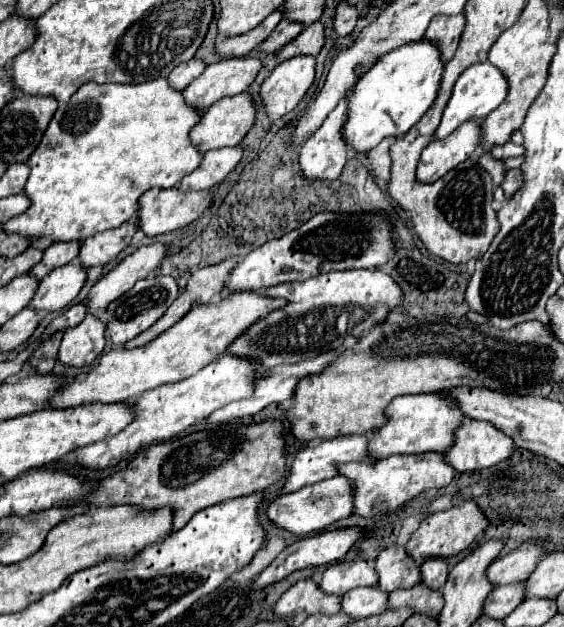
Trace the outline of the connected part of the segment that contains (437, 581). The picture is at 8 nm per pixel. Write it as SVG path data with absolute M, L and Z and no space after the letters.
M427 559L421 565L421 583L429 585L433 591L441 591L447 581L447 563L445 559Z

